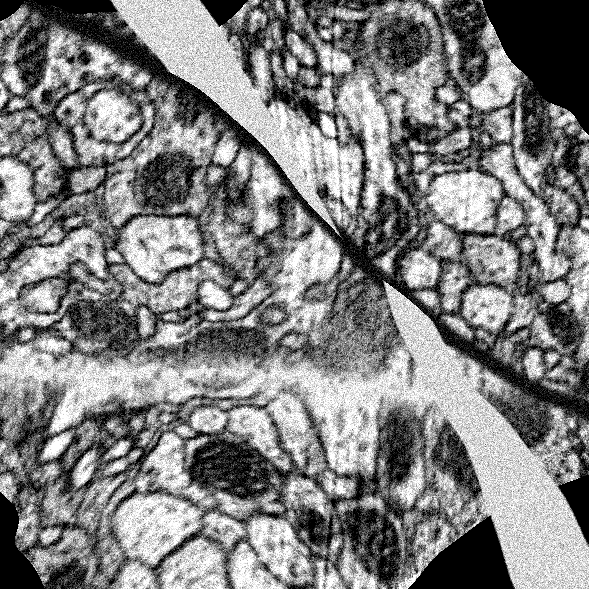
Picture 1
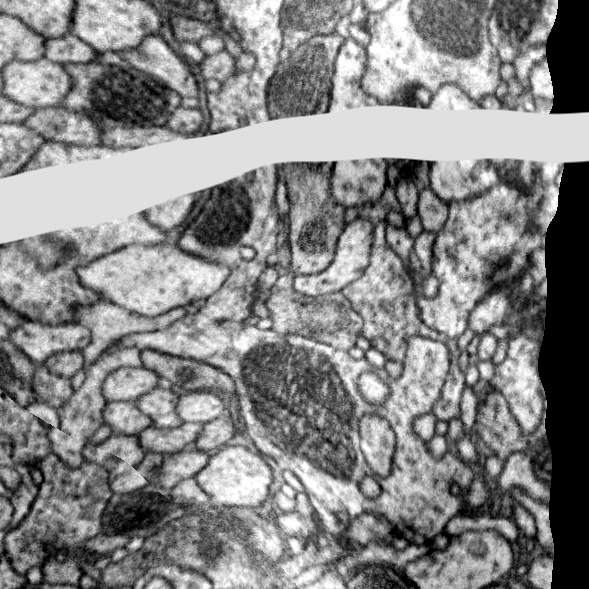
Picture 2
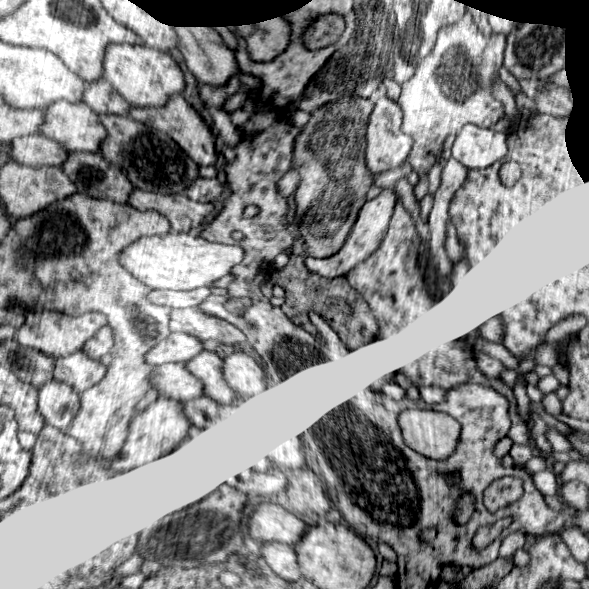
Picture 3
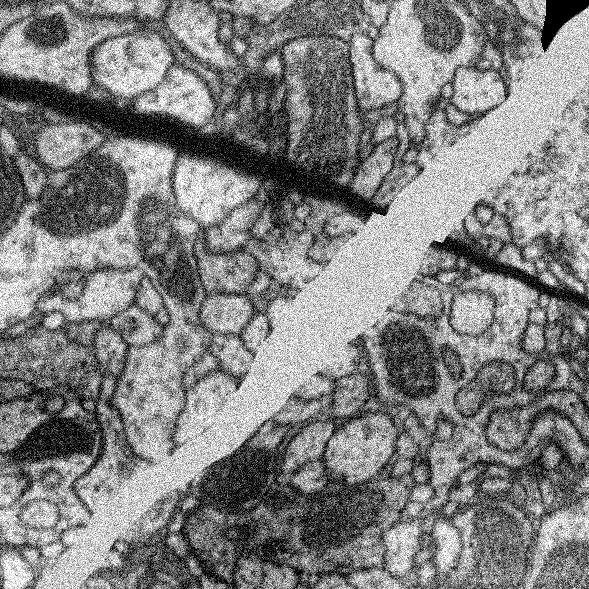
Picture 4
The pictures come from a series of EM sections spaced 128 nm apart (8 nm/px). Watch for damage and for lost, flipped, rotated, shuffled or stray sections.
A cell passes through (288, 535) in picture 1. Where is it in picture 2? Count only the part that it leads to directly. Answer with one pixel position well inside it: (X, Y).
(43, 84)

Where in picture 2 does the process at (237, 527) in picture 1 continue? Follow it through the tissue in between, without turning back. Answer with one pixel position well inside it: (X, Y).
(71, 49)

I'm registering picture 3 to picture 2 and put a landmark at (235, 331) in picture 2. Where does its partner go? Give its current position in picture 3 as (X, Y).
(253, 306)

